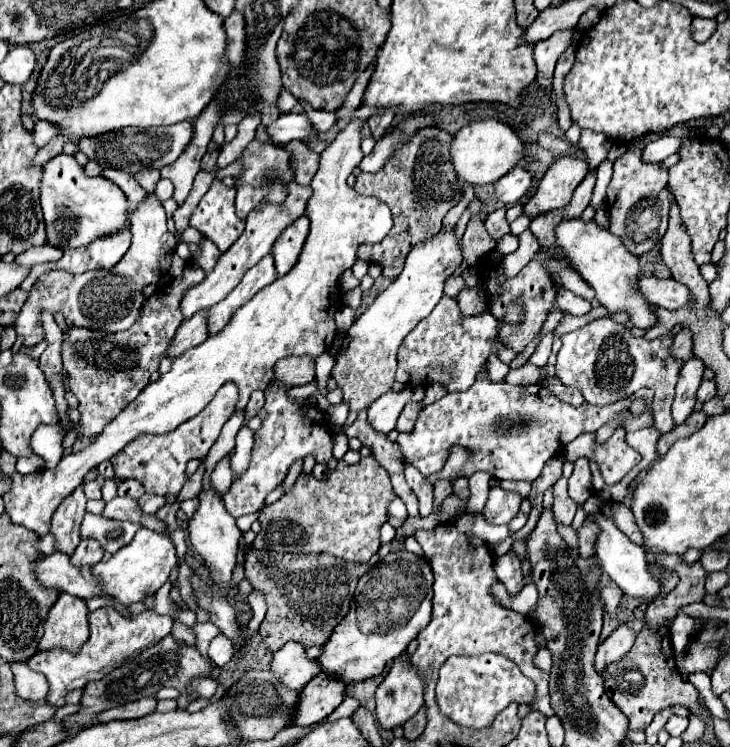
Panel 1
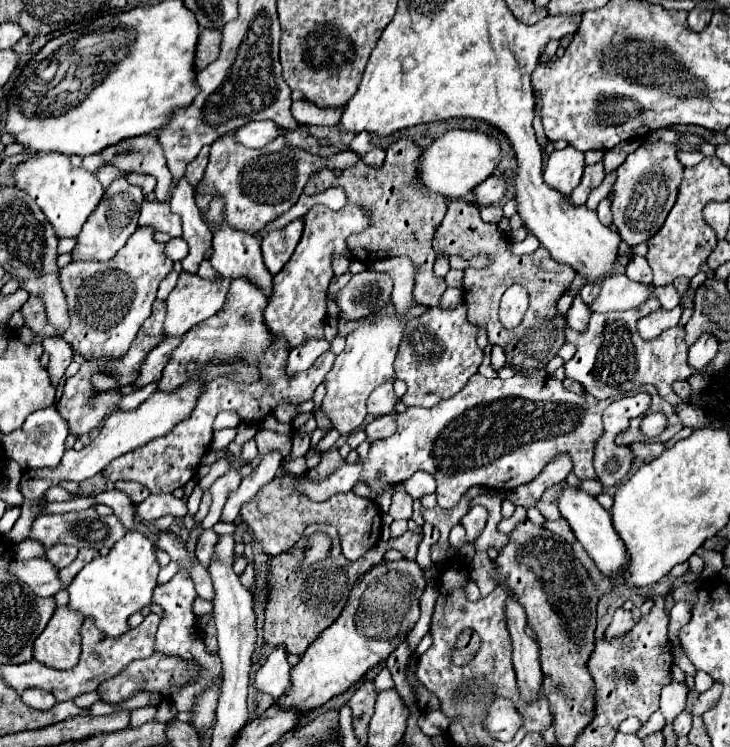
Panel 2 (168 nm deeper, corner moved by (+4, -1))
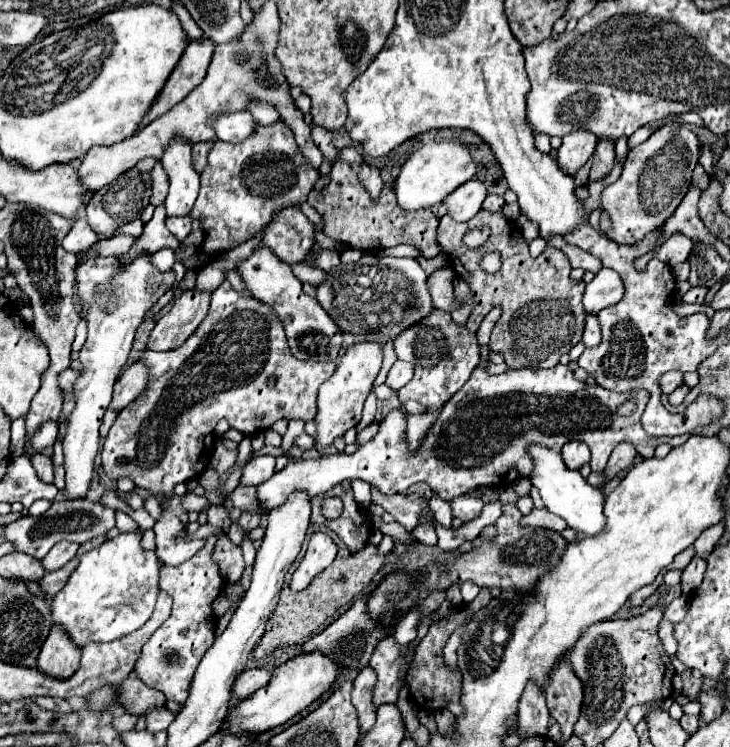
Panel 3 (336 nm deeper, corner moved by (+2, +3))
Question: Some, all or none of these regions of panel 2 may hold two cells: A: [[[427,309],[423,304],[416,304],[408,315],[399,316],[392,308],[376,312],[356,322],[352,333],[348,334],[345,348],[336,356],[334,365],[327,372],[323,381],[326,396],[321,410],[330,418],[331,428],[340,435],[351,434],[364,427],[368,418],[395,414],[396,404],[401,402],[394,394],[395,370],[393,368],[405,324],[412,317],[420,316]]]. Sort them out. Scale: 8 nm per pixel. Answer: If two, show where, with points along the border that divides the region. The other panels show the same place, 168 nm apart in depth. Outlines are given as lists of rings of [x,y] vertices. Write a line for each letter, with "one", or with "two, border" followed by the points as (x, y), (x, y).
A: two, border (393, 380), (385, 380), (368, 396), (366, 401), (366, 414), (368, 417)

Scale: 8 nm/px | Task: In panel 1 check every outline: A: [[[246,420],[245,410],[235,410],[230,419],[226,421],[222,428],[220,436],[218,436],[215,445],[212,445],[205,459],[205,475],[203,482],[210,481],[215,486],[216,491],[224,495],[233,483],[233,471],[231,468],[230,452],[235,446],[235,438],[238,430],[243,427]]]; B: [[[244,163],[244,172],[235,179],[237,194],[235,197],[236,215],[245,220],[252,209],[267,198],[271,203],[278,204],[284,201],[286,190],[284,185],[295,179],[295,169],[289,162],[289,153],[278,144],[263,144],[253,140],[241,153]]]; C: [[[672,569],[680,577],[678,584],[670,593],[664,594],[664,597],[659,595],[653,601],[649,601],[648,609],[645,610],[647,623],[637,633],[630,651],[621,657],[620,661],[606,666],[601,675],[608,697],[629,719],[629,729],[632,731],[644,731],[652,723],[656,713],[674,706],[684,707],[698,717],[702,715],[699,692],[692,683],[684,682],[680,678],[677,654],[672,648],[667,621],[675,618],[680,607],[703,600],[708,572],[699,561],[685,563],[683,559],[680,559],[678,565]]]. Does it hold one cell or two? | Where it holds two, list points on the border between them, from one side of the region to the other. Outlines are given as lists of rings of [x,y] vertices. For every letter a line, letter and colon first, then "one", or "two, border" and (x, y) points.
A: two, border (228, 454), (213, 467), (210, 480)
B: one
C: one

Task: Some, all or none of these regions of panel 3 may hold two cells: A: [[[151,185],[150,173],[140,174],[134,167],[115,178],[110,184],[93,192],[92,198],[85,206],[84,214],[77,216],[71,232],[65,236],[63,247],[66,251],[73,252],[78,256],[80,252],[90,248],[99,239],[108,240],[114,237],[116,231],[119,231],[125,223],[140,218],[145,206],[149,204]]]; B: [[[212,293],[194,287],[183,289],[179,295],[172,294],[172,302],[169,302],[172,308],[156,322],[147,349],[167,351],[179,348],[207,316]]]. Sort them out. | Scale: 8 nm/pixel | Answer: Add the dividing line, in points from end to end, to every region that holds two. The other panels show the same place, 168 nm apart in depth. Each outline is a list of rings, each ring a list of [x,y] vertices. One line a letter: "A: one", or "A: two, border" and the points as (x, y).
A: two, border (84, 214), (84, 219), (99, 238)
B: one

